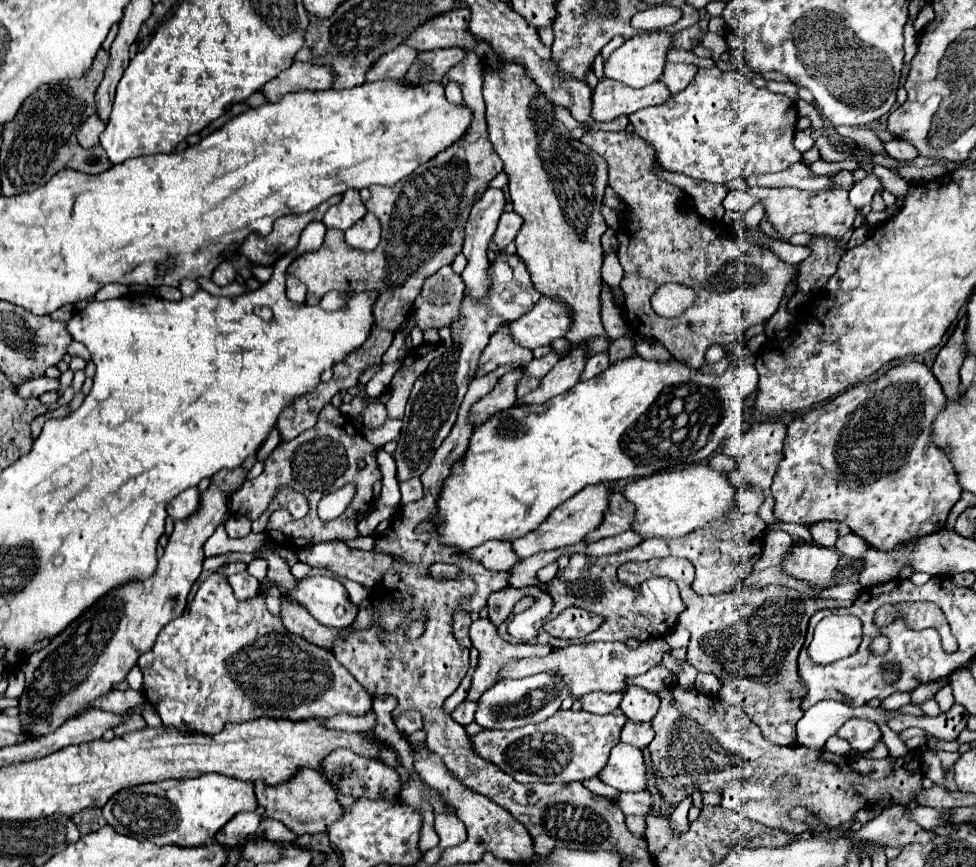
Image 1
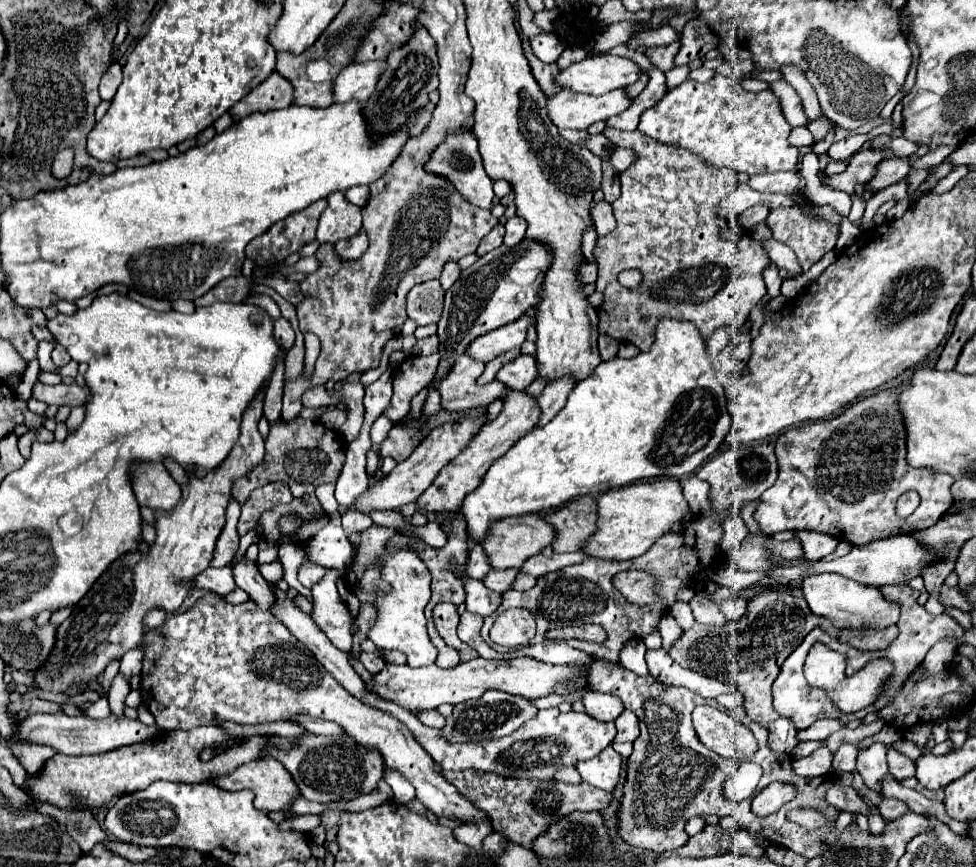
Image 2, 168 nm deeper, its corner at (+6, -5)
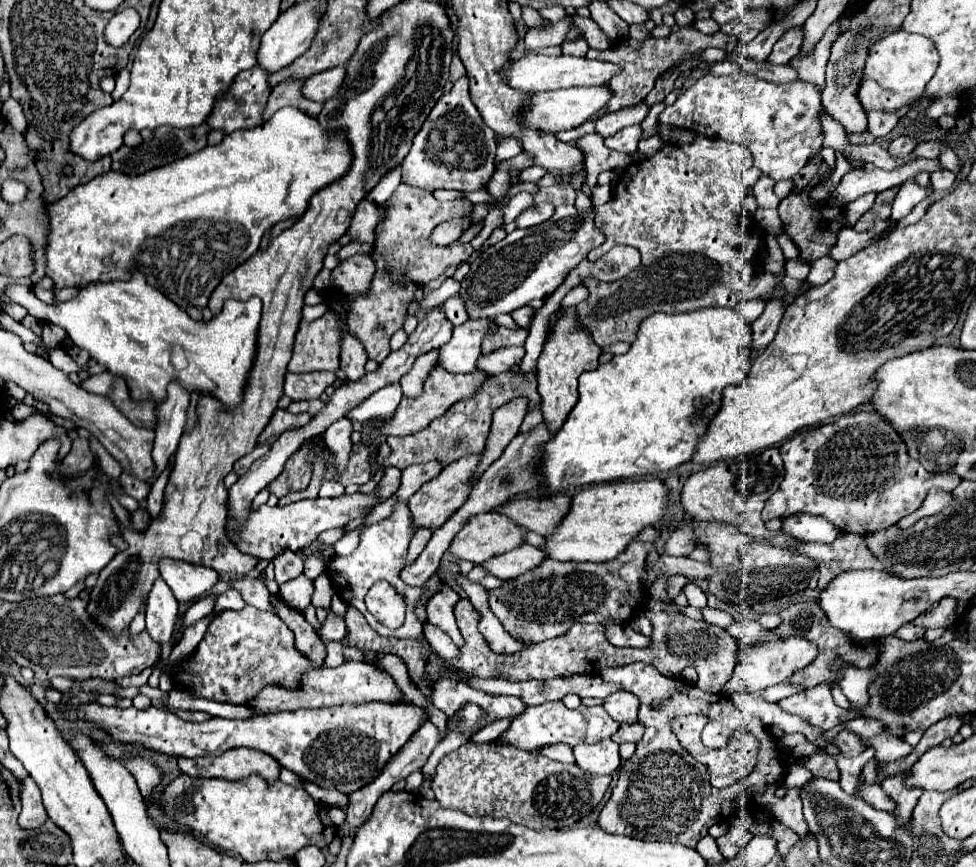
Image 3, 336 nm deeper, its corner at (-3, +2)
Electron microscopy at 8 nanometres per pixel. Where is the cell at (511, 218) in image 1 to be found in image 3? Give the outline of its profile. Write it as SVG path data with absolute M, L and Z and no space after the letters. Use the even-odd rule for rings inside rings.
M535 204L535 206L531 206L531 208L527 208L527 210L523 210L519 216L517 216L517 220L515 220L515 224L517 224L517 228L531 228L531 226L535 226L535 224L541 224L541 222L545 222L545 220L549 220L551 216L553 216L553 206L551 204Z

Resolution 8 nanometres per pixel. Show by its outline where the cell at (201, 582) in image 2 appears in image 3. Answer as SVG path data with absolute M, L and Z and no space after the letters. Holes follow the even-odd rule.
M161 562L159 570L161 570L161 578L169 584L169 588L173 590L179 602L187 602L203 596L219 580L219 574L213 568L193 566L187 562Z

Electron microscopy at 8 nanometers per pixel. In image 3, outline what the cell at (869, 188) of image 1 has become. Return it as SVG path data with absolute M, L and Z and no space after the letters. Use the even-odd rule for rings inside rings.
M931 140L931 142L919 142L917 144L917 148L913 150L913 154L917 156L917 158L937 158L939 156L939 150L941 150L941 144L939 142L935 142L935 140Z

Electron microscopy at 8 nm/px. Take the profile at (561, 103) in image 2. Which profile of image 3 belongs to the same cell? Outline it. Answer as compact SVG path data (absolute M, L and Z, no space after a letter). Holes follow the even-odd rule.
M597 86L597 88L567 88L567 90L551 90L551 92L541 92L535 94L531 100L531 106L525 108L523 122L527 126L537 126L541 130L571 130L577 128L579 124L587 122L591 116L601 112L607 102L613 98L613 92L607 86Z

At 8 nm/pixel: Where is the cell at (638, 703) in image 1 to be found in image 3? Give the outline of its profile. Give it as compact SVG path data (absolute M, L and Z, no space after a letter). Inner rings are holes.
M637 720L633 724L621 724L621 728L617 730L617 734L613 734L613 740L617 744L623 742L639 742L643 736L643 724Z

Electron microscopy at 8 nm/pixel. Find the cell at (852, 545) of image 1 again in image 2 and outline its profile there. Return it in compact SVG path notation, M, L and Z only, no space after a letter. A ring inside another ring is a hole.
M798 531L796 533L796 539L800 541L804 553L808 555L806 559L810 563L826 557L832 553L832 549L836 549L838 541L832 539L830 535L824 535L824 533L816 533L816 531Z

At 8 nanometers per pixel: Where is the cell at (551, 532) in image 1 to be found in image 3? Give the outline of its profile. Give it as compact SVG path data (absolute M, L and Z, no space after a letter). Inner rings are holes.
M489 512L489 514L477 514L477 518L469 520L469 526L463 526L461 532L453 538L453 544L449 548L451 554L463 558L463 560L471 560L475 564L487 562L495 556L501 556L505 552L515 550L517 546L525 544L525 526L513 522L509 516L499 514L499 512Z

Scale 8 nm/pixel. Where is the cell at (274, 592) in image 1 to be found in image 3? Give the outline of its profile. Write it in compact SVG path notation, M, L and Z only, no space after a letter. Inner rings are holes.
M211 594L211 596L207 596L207 598L195 600L195 602L183 612L183 624L181 624L181 630L185 630L185 628L193 626L195 622L199 622L201 618L209 616L209 614L213 612L213 608L215 608L215 600L217 600L217 594Z

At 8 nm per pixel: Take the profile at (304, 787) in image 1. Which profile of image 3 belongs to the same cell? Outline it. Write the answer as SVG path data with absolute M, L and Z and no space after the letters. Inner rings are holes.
M237 748L215 758L179 758L179 770L193 778L225 778L231 782L257 774L267 784L273 784L279 780L281 764L259 750Z

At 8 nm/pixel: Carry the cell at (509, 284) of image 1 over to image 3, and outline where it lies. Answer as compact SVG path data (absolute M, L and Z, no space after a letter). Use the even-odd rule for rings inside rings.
M561 204L547 222L527 230L517 228L501 242L489 246L481 258L471 262L471 270L461 280L461 290L457 294L463 300L469 318L511 314L531 300L551 296L587 252L603 242L603 234L593 226L593 218L593 212L579 212L571 204Z

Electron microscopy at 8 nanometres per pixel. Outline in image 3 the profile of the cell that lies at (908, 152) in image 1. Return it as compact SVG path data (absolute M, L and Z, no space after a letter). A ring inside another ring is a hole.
M939 170L939 172L931 174L931 186L933 186L934 190L931 197L932 204L938 202L951 192L951 188L955 184L955 178L957 178L957 174L947 172L947 170Z

